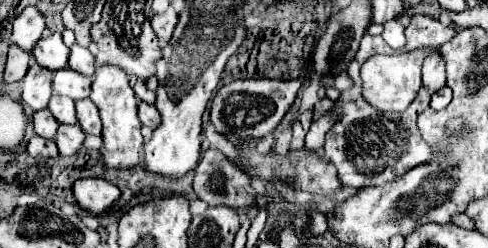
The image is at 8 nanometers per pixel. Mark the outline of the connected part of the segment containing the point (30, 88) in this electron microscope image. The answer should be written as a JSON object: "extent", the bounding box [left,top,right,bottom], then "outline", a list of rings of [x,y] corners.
{"extent":[21,65,53,111],"outline":[[[33,65],[27,75],[21,81],[21,89],[23,89],[23,101],[33,109],[33,111],[41,111],[47,109],[47,103],[51,99],[51,81],[53,81],[53,71],[41,67],[41,65]]]}

